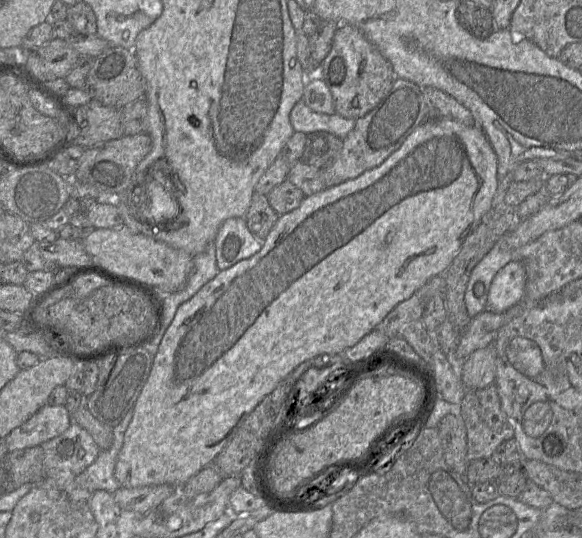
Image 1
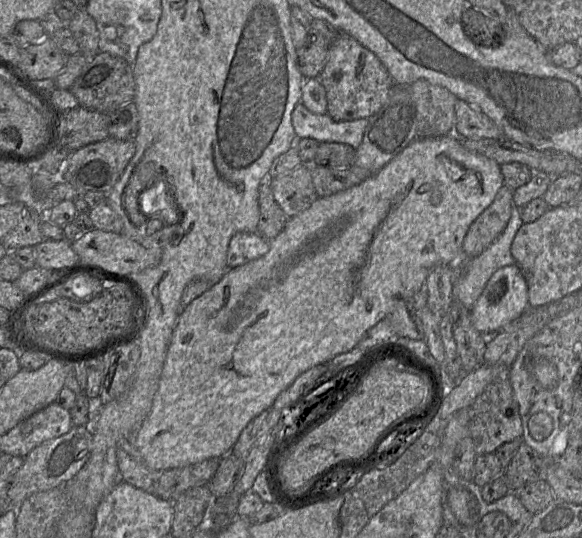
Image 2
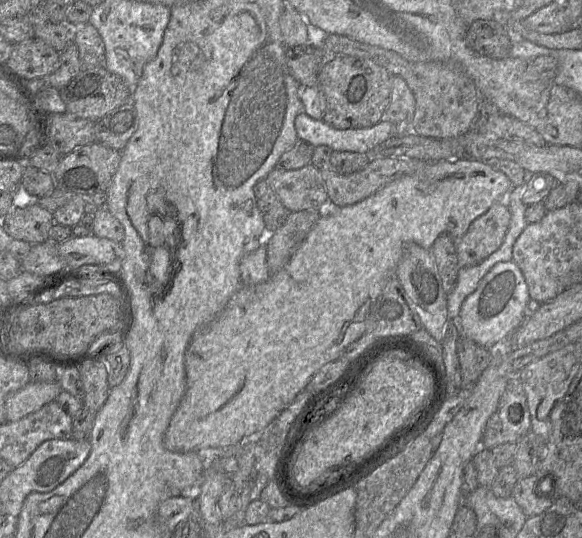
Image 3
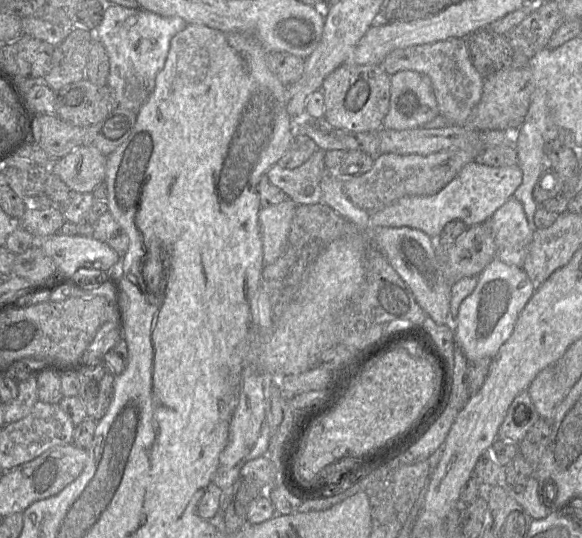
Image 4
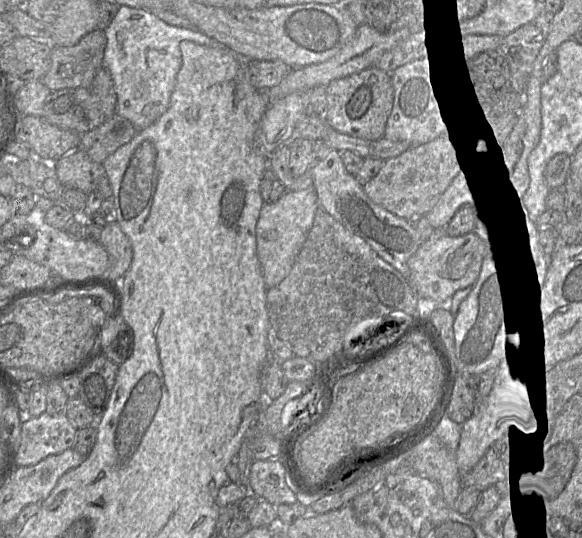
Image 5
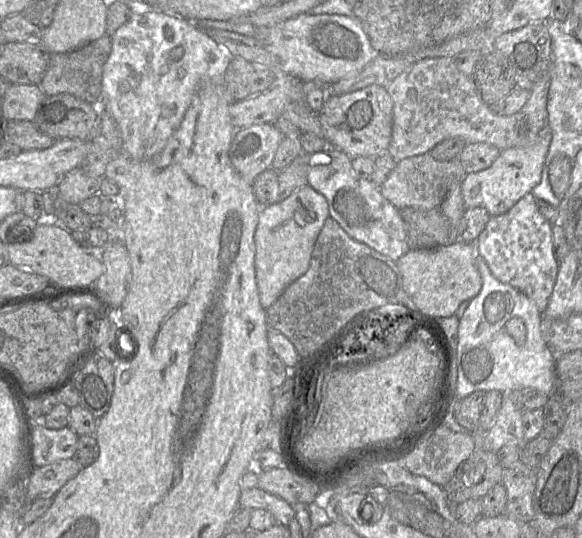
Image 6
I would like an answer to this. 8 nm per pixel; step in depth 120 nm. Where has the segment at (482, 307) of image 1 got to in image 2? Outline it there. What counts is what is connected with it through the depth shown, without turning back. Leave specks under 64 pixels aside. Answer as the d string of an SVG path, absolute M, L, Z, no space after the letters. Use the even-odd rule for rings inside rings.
M512 199L511 217L504 231L479 256L467 259L460 268L458 261L453 300L459 300L469 310L473 308L491 276L500 268L514 265L511 246L515 235L523 225L521 210Z

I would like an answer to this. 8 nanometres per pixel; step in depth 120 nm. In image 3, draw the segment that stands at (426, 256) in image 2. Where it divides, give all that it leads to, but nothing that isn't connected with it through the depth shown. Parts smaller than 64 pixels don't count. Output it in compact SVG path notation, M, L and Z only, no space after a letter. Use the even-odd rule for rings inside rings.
M475 159L440 160L427 162L422 171L403 176L356 204L333 207L331 213L319 218L282 269L272 274L263 283L254 286L243 286L242 283L242 288L231 297L222 312L214 320L195 331L185 352L186 390L164 434L165 448L172 452L191 452L201 449L238 447L245 440L258 435L294 401L321 367L339 359L349 345L366 333L367 320L372 307L388 280L396 275L396 269L406 245L413 243L426 250L431 250L435 240L442 234L448 234L458 241L465 235L475 219L484 214L495 202L505 200L512 188L510 179L503 172L493 169L486 161Z

